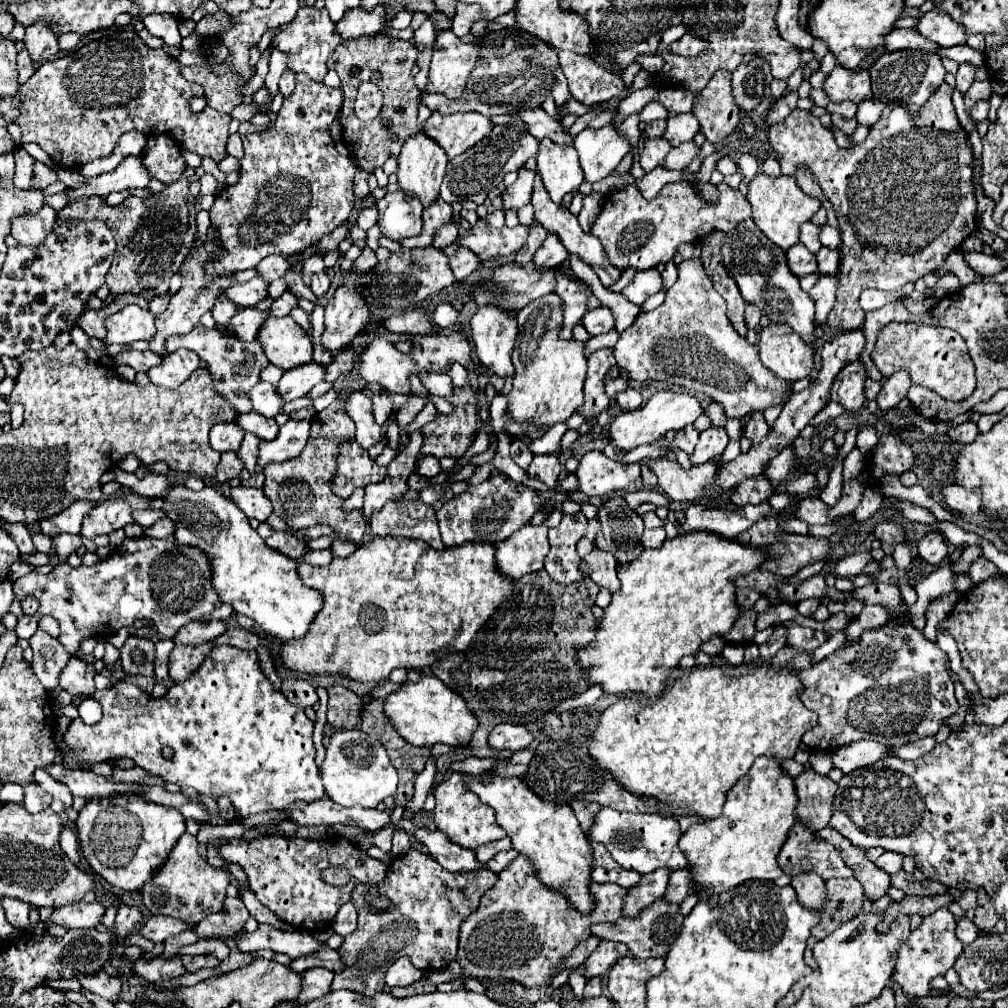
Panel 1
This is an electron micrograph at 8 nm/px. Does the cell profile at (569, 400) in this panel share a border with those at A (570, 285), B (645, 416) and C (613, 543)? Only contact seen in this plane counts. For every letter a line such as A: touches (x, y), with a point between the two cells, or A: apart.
A: touches (562, 317)
B: apart
C: apart

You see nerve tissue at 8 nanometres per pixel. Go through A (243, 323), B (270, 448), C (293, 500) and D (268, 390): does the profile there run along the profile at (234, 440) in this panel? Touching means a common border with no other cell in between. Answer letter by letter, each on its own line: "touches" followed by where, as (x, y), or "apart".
A: apart
B: apart
C: apart
D: apart

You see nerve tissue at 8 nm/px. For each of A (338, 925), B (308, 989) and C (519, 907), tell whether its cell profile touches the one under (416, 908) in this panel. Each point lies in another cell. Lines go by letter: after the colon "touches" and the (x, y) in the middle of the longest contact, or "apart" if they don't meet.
A: touches (357, 917)
B: touches (331, 981)
C: touches (460, 926)

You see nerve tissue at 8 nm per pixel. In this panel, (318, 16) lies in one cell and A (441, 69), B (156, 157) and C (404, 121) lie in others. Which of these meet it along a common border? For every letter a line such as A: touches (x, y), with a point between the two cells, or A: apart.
A: apart
B: apart
C: touches (330, 55)

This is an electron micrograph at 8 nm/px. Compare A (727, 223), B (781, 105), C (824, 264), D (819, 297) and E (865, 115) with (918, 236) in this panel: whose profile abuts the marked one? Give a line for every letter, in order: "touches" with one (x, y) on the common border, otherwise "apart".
A: apart
B: touches (784, 118)
C: touches (838, 261)
D: touches (834, 300)
E: touches (879, 117)

